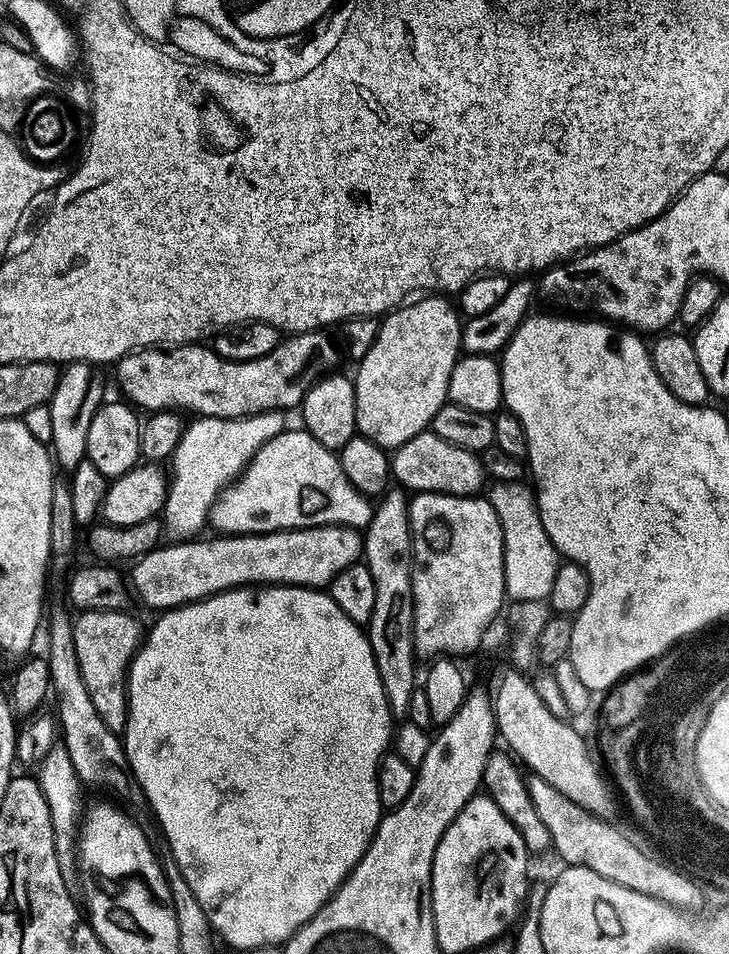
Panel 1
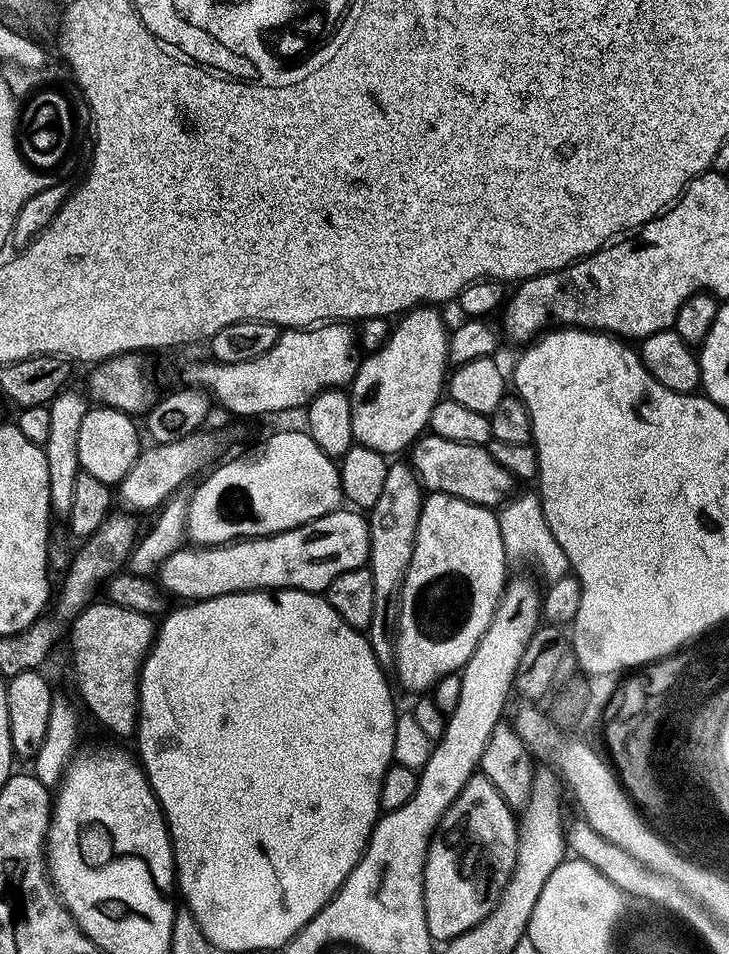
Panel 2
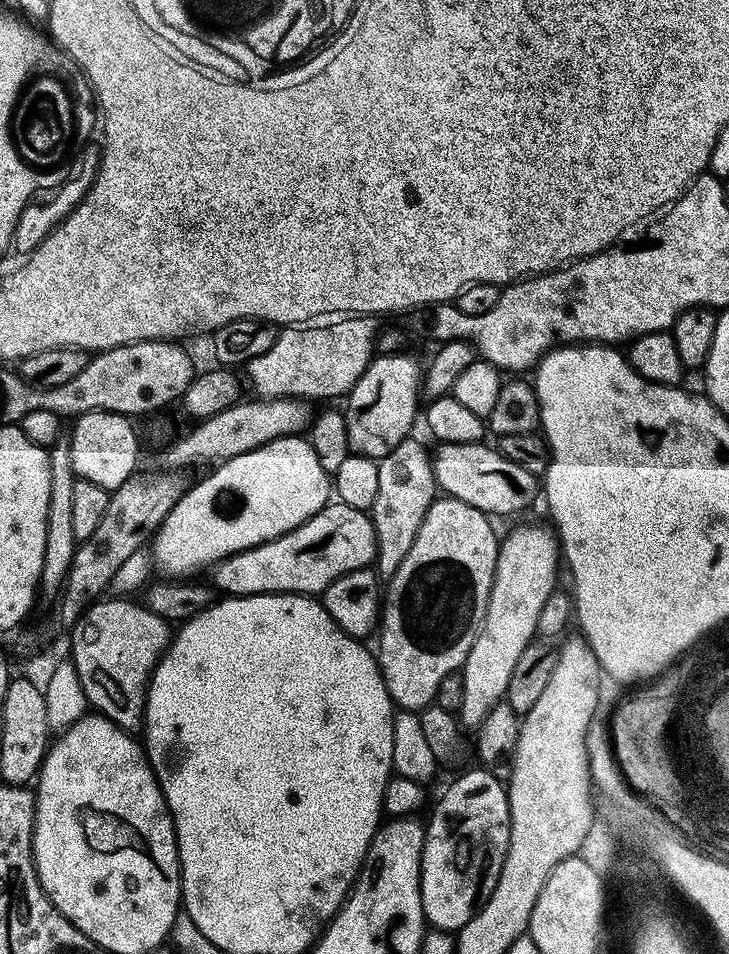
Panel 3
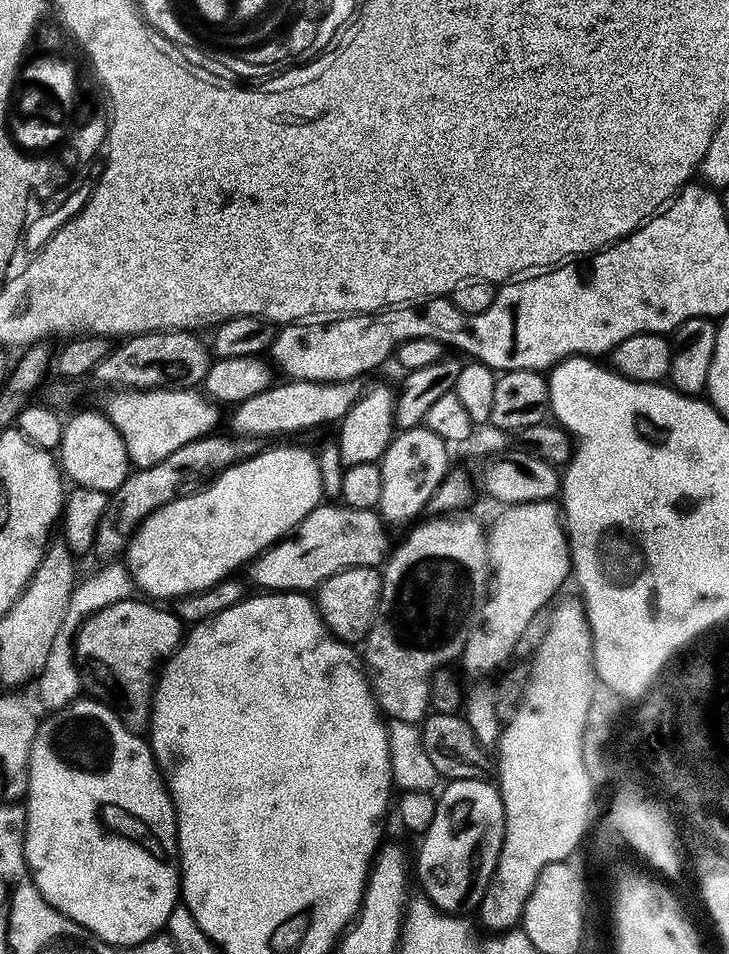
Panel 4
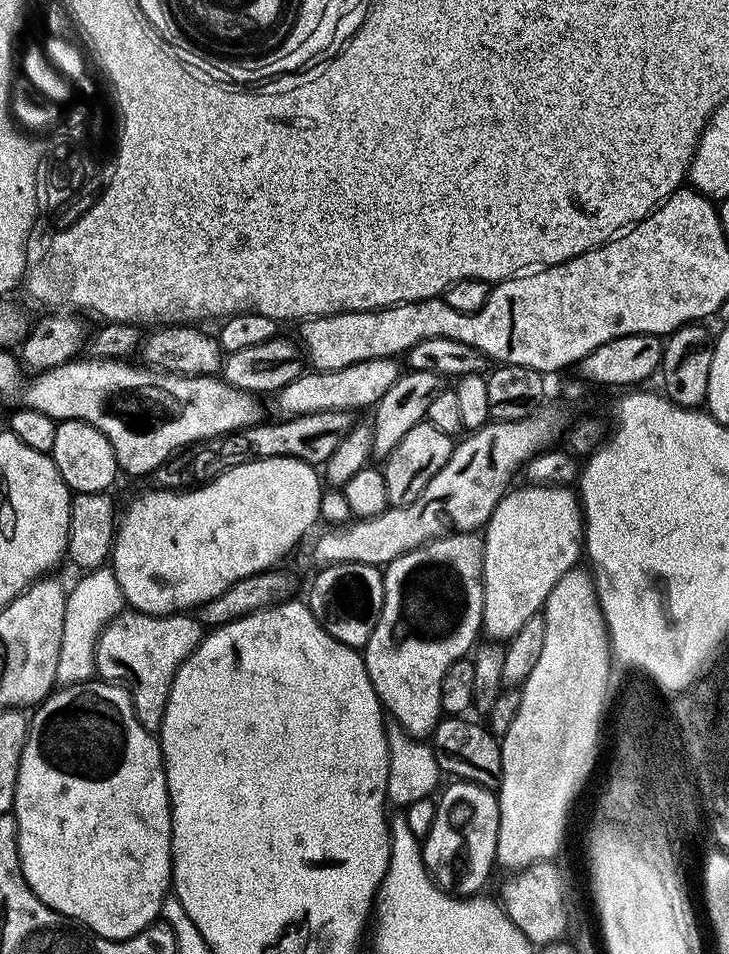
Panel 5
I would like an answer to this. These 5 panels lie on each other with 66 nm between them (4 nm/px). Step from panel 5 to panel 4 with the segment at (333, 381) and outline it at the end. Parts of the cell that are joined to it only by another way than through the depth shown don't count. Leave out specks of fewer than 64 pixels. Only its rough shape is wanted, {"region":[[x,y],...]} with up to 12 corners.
{"region":[[286,380],[238,404],[231,433],[267,438],[337,423],[364,391]]}

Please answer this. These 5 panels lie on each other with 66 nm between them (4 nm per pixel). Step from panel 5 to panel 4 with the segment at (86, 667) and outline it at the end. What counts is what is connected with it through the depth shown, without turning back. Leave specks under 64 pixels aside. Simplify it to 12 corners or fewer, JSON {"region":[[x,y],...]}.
{"region":[[127,567],[77,583],[38,677],[48,710],[81,695],[74,637],[90,616],[133,595]]}

